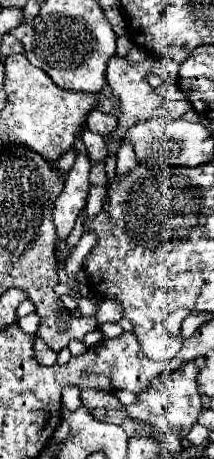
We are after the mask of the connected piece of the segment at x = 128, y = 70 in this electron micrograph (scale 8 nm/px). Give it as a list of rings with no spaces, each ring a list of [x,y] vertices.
[[[112,55],[110,61],[108,61],[108,85],[112,87],[112,93],[114,97],[120,101],[120,117],[118,117],[118,127],[122,125],[124,129],[140,123],[140,121],[146,121],[146,119],[152,119],[152,117],[158,117],[158,115],[164,115],[164,107],[162,107],[162,97],[150,87],[150,83],[146,81],[146,75],[150,73],[150,63],[148,61],[142,61],[142,63],[130,63],[126,57],[118,57],[118,55]]]

